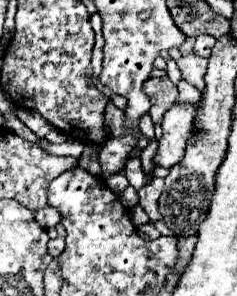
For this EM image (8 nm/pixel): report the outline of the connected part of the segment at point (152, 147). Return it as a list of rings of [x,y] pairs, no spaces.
[[[152,138],[152,142],[148,142],[148,146],[142,150],[142,168],[148,174],[148,180],[152,178],[152,154],[156,154],[156,138]]]

